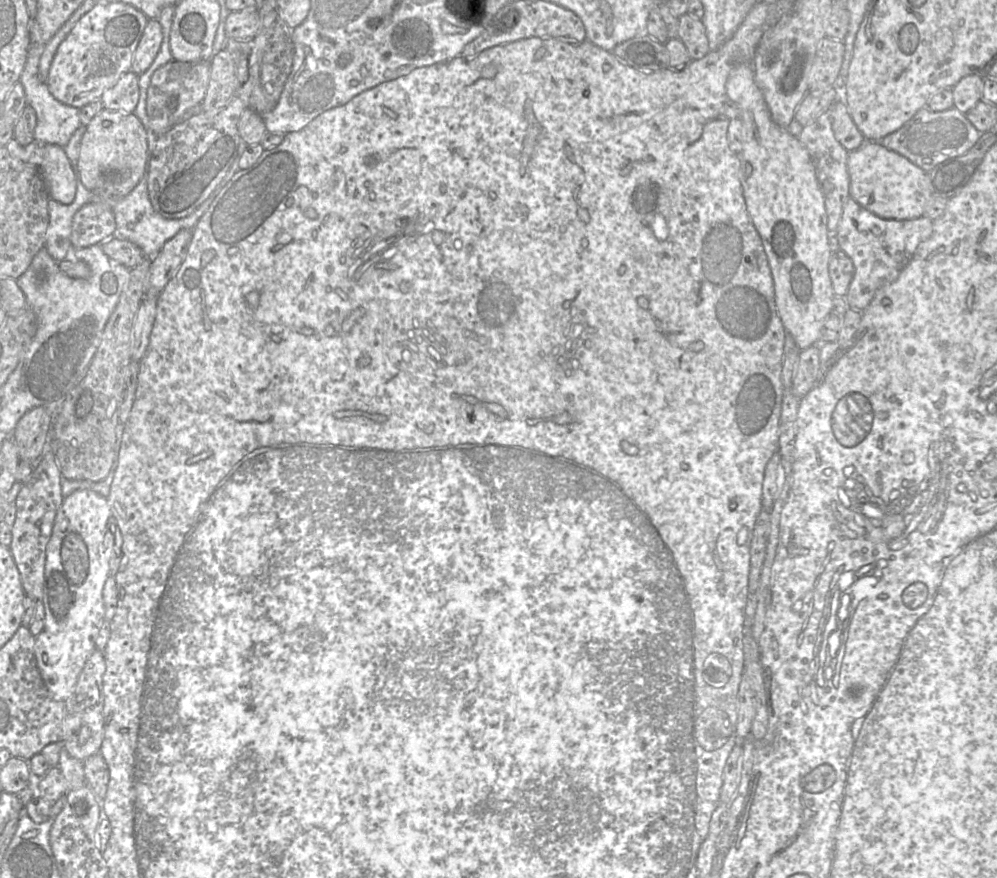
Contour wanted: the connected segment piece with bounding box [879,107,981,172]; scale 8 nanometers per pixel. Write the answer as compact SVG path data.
M923 107L900 129L879 142L926 172L948 159L964 154L975 145L980 136L981 133L958 109L953 107L946 111L934 112L928 107Z

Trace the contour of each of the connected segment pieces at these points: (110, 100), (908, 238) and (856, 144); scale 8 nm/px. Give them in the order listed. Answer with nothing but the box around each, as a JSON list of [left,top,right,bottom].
[[100,72,139,113],[837,197,933,312],[829,99,866,152]]

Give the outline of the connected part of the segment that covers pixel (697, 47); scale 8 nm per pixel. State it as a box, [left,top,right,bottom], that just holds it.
[677,14,710,61]

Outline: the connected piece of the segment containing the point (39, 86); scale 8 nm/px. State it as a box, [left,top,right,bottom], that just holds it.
[20,45,81,148]

